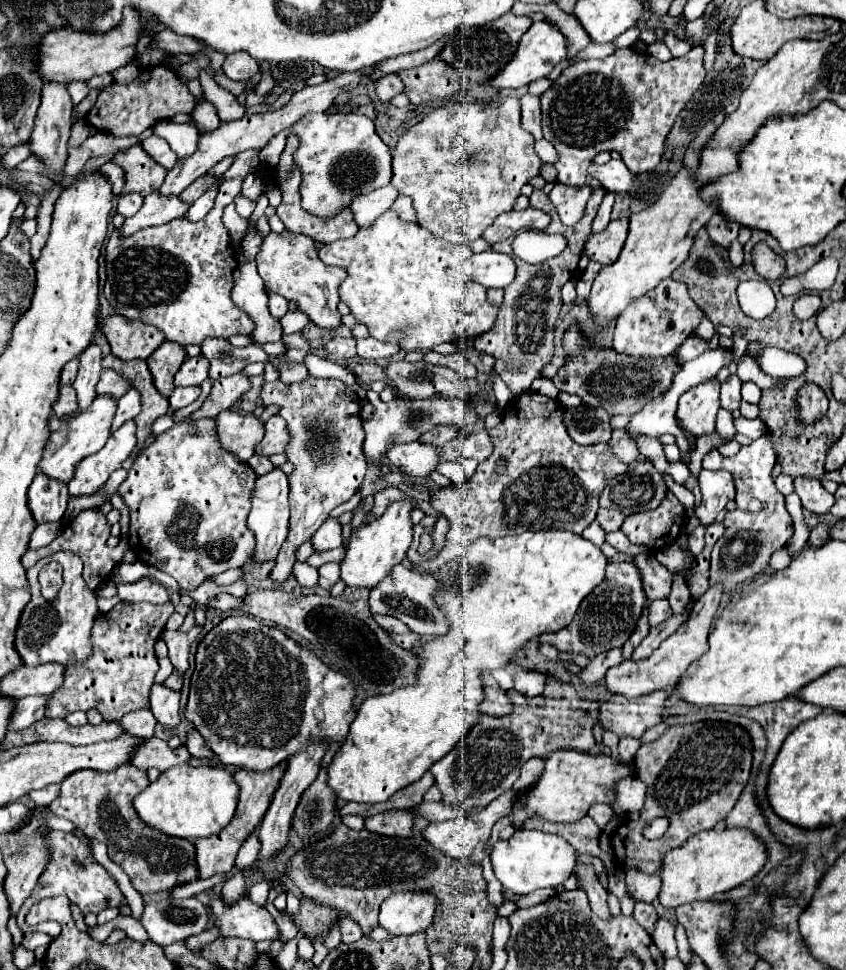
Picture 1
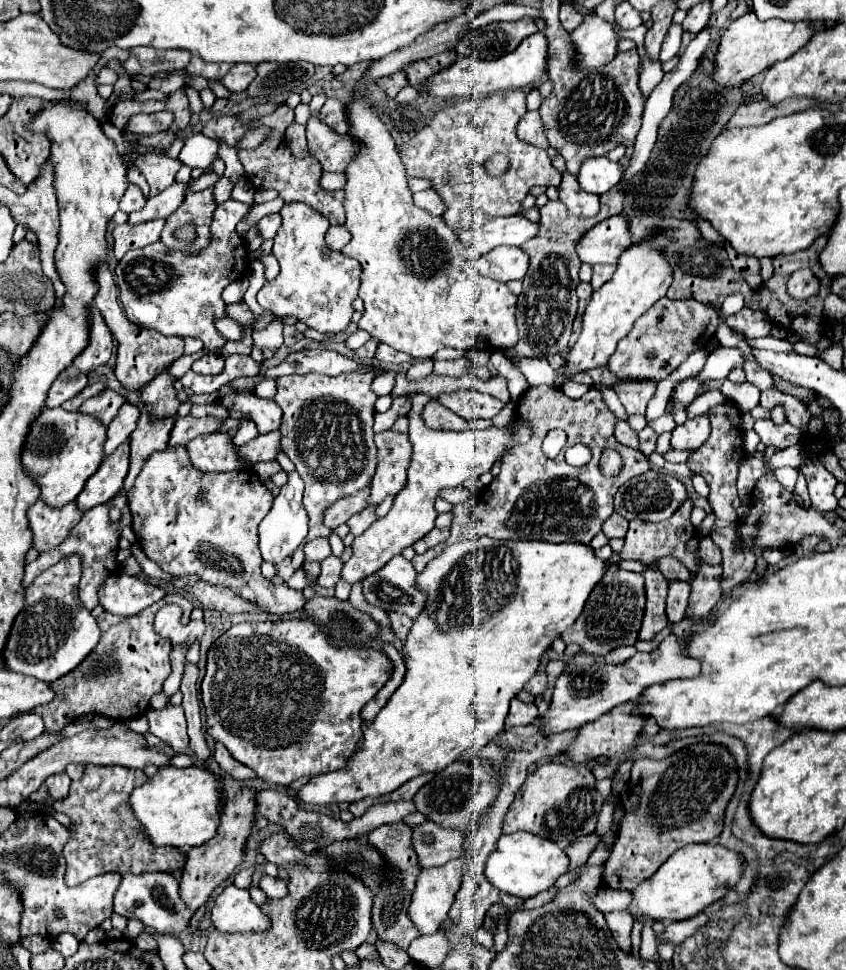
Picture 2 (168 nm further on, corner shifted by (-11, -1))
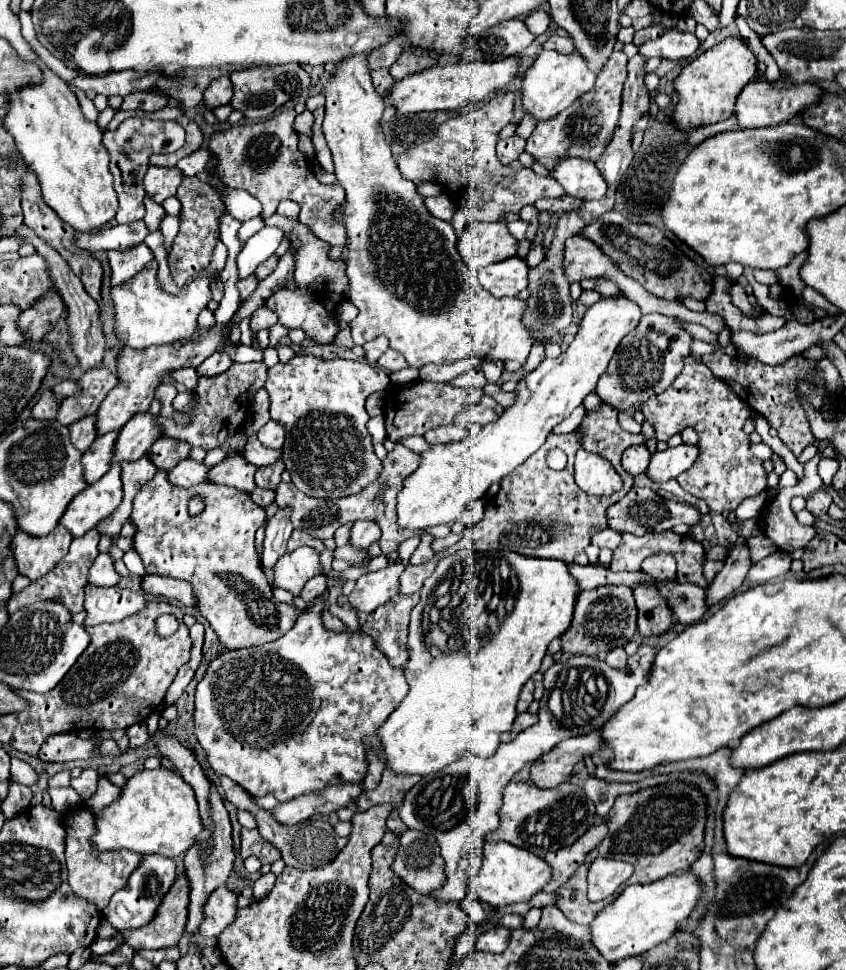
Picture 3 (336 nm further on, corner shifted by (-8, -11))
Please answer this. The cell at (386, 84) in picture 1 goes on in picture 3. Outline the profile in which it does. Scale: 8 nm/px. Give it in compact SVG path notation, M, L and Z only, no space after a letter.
M375 69L375 71L371 71L371 77L373 77L373 85L375 85L377 93L381 93L383 97L385 97L387 89L395 83L389 75L389 69Z

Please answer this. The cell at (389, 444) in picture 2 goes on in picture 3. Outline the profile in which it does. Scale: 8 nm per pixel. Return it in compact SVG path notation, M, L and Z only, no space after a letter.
M357 521L351 529L349 545L367 551L371 543L379 541L379 537L381 537L381 529L373 521Z

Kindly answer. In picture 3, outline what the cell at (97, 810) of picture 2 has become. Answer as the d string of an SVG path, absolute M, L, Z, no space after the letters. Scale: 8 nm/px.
M77 807L65 815L65 829L67 829L65 859L69 867L69 885L75 895L79 895L81 899L93 903L99 911L103 911L109 905L113 893L125 887L141 855L131 851L113 851L109 855L101 855L101 859L93 859L93 855L89 855L89 835L93 835L93 815L85 807Z

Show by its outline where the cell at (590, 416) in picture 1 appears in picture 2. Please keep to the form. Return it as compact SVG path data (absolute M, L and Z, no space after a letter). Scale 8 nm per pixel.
M618 421L616 423L616 429L614 429L614 437L616 437L616 441L618 443L622 443L622 445L626 445L626 447L638 447L638 435L628 427L628 423L626 421Z

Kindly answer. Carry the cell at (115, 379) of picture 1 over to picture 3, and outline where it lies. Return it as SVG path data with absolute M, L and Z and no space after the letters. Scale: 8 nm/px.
M93 415L87 419L81 419L73 425L69 425L69 437L71 443L83 453L85 449L89 449L89 445L95 441L95 427L93 427Z

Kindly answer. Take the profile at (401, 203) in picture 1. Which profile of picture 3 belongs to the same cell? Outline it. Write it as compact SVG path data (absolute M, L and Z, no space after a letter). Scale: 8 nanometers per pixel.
M441 193L437 197L427 197L425 205L431 211L431 215L435 215L437 219L443 219L443 221L451 221L451 217L455 213L455 203L445 193Z

